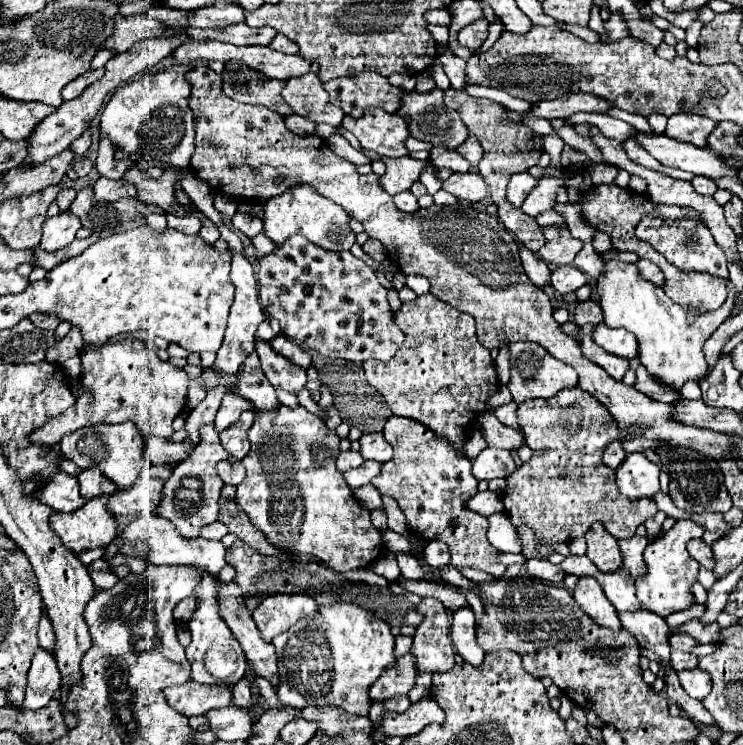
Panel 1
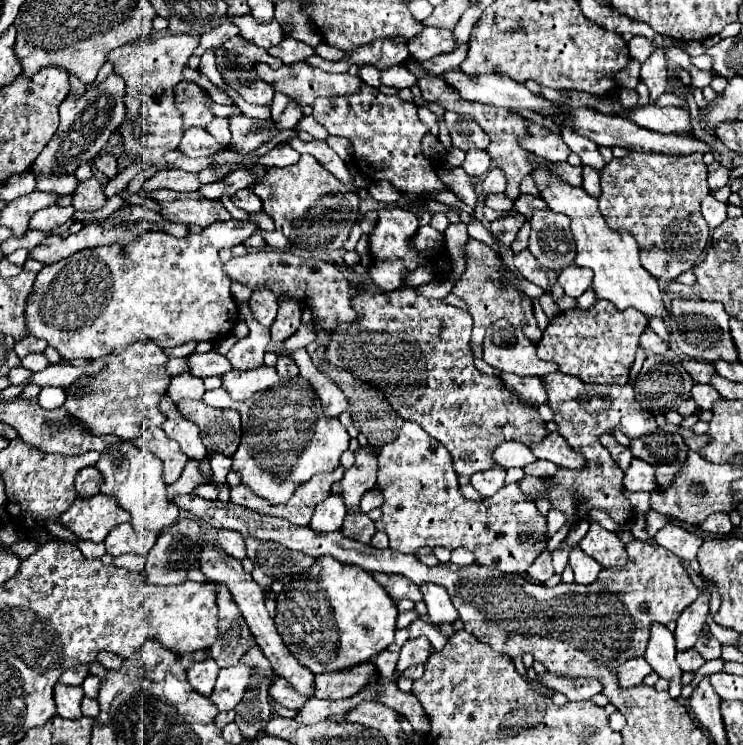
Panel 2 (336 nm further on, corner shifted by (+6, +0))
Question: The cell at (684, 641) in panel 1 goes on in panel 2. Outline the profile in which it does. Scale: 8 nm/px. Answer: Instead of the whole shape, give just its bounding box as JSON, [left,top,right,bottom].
[694,631,720,659]

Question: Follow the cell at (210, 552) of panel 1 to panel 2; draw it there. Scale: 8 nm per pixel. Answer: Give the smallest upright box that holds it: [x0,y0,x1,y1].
[104,523,158,557]

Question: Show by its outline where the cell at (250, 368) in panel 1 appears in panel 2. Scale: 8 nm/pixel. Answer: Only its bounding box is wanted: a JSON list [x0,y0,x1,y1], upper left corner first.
[188,351,232,377]

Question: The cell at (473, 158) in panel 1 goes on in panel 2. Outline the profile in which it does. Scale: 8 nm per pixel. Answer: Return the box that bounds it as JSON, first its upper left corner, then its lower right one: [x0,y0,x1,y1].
[462,149,490,177]

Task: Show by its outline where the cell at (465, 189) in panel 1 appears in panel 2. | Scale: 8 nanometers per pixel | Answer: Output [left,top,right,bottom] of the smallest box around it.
[480,169,506,197]

